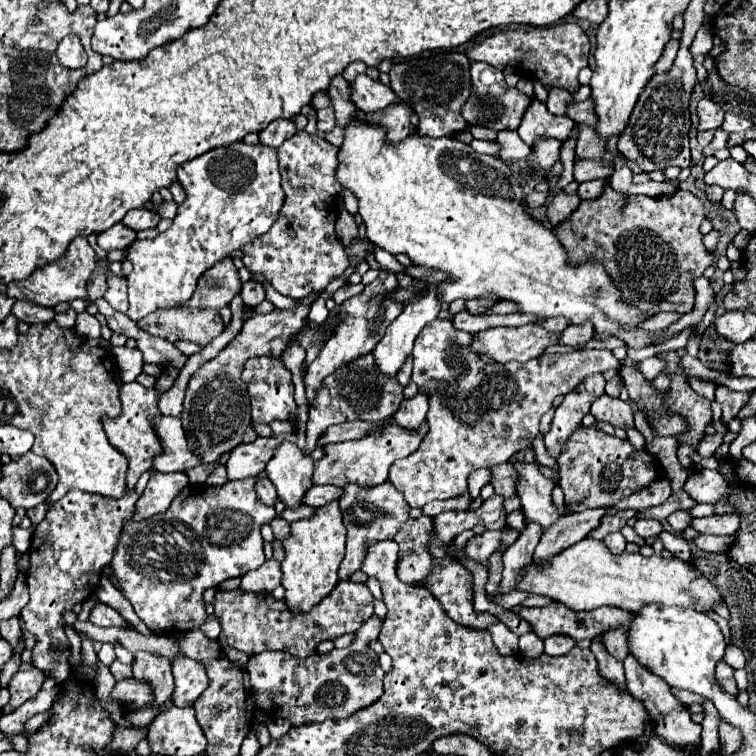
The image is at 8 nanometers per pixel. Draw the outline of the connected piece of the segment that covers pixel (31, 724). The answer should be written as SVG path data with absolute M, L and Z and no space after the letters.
M51 710L45 711L43 713L38 713L31 718L29 718L25 723L25 729L28 733L34 733L38 730L38 728L48 721L49 717L51 716Z

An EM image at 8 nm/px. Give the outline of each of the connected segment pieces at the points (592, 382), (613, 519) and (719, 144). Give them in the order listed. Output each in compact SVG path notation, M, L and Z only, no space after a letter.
M597 373L595 377L587 377L587 381L583 381L583 385L575 389L575 393L565 395L563 403L555 411L549 433L545 433L545 447L553 459L557 459L563 453L567 439L581 425L581 419L589 413L591 403L605 393L603 389L605 379Z
M619 511L617 515L605 515L605 517L601 519L599 527L593 529L587 537L597 539L597 541L603 541L609 533L613 533L613 531L621 531L621 529L625 527L627 519L633 517L633 513L635 513L635 511Z
M721 128L716 129L715 136L712 142L703 149L705 157L712 156L714 151L722 148L727 148L729 134Z

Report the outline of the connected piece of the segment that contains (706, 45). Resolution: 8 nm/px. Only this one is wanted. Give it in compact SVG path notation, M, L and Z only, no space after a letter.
M705 28L699 30L693 43L691 44L690 51L693 56L707 55L713 47L713 34L708 34Z

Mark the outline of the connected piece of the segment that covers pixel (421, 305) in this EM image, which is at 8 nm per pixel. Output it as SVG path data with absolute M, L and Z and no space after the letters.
M433 287L427 291L425 297L415 299L415 301L409 301L409 303L405 305L403 313L387 327L385 337L377 343L377 347L375 347L373 353L371 353L371 355L375 357L375 365L377 365L377 371L379 371L379 373L383 373L385 377L391 377L391 379L397 377L401 365L403 365L405 359L411 355L411 349L413 349L413 343L415 343L417 335L421 333L421 329L423 329L427 323L431 323L431 321L437 319L439 309L441 309L441 303L437 301Z

